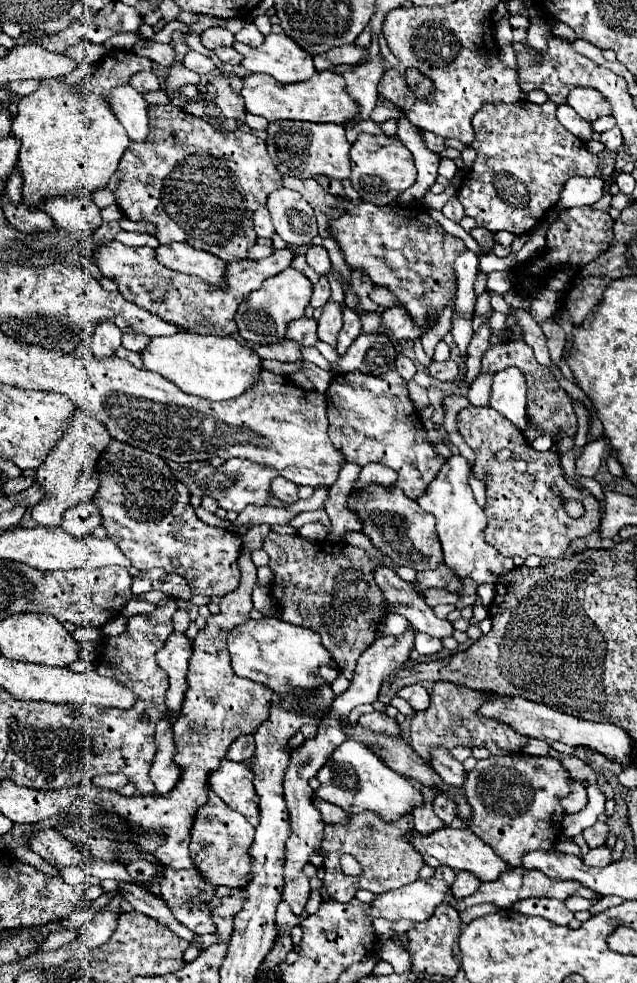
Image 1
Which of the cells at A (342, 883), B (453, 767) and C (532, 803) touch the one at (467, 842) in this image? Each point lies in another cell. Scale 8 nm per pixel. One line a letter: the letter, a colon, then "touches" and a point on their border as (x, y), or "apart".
A: touches (415, 848)
B: apart
C: touches (489, 846)

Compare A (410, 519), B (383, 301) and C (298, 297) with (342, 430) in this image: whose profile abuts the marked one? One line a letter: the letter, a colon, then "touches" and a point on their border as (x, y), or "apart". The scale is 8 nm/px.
A: touches (406, 493)
B: apart
C: apart

